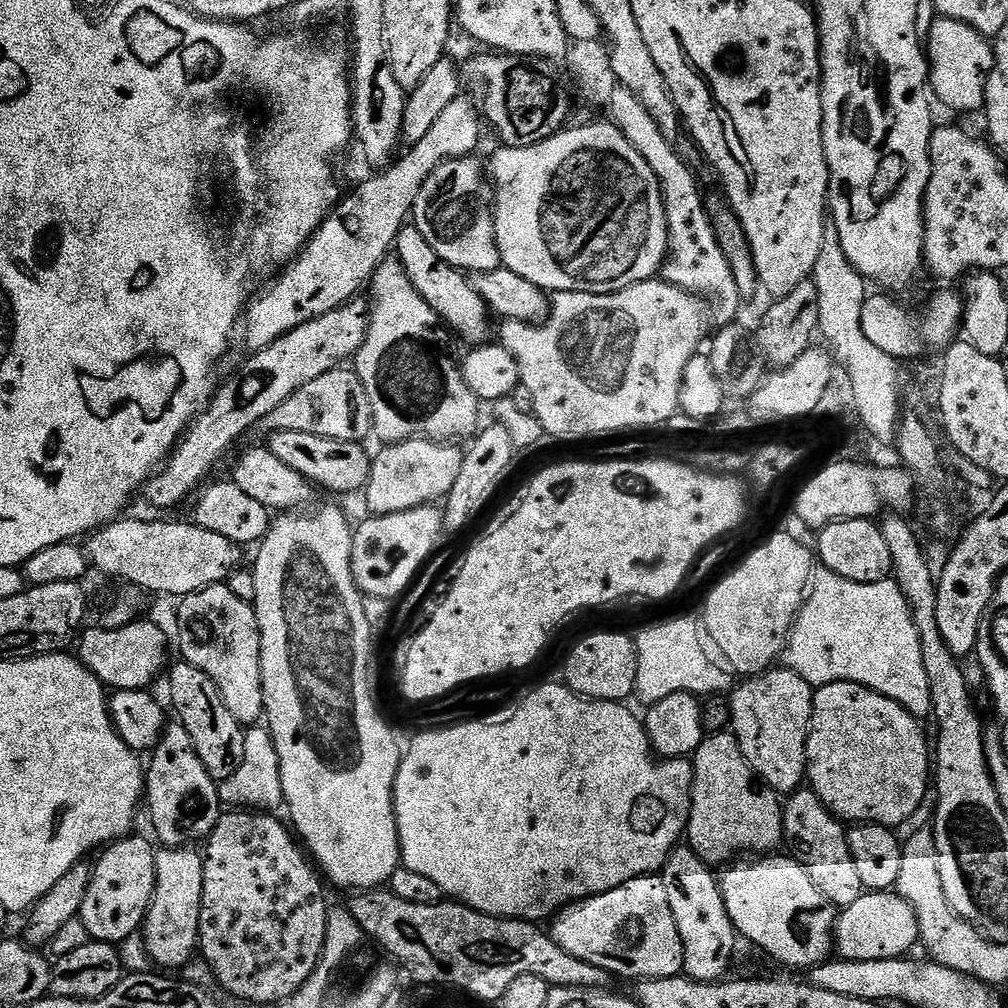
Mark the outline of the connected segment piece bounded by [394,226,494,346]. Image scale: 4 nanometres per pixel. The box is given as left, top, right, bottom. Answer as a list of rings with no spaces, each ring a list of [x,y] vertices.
[[[405,226],[400,229],[400,233],[396,235],[394,252],[399,259],[400,265],[406,270],[410,282],[414,282],[414,290],[418,290],[418,294],[422,294],[424,301],[439,314],[441,321],[447,327],[449,324],[468,343],[468,346],[489,343],[491,336],[488,335],[491,332],[493,335],[494,332],[494,324],[492,328],[493,317],[490,315],[488,304],[477,294],[471,279],[461,269],[440,260],[438,254],[434,254],[434,246],[430,246],[430,242],[426,242],[426,238],[422,238],[422,234],[414,226]]]

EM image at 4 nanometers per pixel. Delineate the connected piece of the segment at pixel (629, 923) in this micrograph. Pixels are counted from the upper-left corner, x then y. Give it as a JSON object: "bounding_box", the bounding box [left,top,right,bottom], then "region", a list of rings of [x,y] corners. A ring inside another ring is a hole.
{"bounding_box":[551,875,684,982],"region":[[[659,875],[639,876],[609,892],[575,900],[551,917],[551,924],[551,938],[566,954],[574,954],[574,958],[582,958],[582,962],[590,962],[590,966],[602,966],[602,970],[613,977],[625,976],[631,982],[639,982],[681,975],[684,966],[682,938],[678,934],[678,922],[674,922],[674,913],[670,911],[666,886],[662,886]]]}

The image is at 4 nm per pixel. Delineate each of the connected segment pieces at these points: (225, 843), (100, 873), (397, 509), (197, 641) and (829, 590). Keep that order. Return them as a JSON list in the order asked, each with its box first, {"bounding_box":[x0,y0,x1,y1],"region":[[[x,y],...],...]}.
[{"bounding_box":[198,810,330,1006],"region":[[[228,810],[214,826],[206,841],[208,852],[204,856],[198,952],[208,963],[207,971],[216,975],[217,982],[230,995],[249,1000],[252,1004],[278,1006],[302,990],[318,966],[326,942],[330,901],[324,897],[325,881],[318,875],[293,833],[286,824],[284,829],[283,822],[274,817],[259,811]]]},{"bounding_box":[78,834,157,944],"region":[[[129,834],[123,840],[115,841],[99,853],[100,861],[95,861],[90,886],[86,890],[86,898],[80,907],[78,919],[84,923],[89,937],[101,944],[124,943],[126,938],[137,935],[143,929],[144,920],[148,917],[148,908],[152,904],[152,895],[156,889],[156,854],[157,845],[144,836]]]},{"bounding_box":[362,438,465,516],"region":[[[413,438],[411,440],[388,442],[383,447],[384,449],[380,453],[375,453],[372,456],[370,478],[362,493],[362,499],[368,503],[369,509],[367,511],[374,516],[402,514],[406,510],[427,508],[443,501],[450,494],[454,481],[458,478],[458,473],[462,471],[465,449],[452,442]]]},{"bounding_box":[180,583,264,726],"region":[[[227,583],[203,588],[183,597],[180,604],[180,652],[185,661],[198,670],[210,674],[214,686],[222,694],[222,702],[238,722],[245,726],[257,723],[264,716],[264,691],[262,690],[262,666],[260,665],[260,624],[256,620],[255,607],[249,601],[238,598],[228,589]]]},{"bounding_box":[783,570,932,718],"region":[[[827,570],[815,573],[804,605],[796,616],[788,644],[784,647],[783,667],[798,674],[813,689],[834,682],[861,684],[871,692],[882,694],[898,702],[911,716],[926,718],[932,716],[930,686],[926,678],[926,666],[922,666],[922,642],[914,626],[912,608],[906,602],[902,590],[889,578],[882,582],[850,582]]]}]

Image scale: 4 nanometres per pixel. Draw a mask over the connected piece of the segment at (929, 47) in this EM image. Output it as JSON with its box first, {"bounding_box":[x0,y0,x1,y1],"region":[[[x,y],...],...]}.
{"bounding_box":[926,18,996,112],"region":[[[936,18],[932,29],[926,32],[926,55],[930,69],[930,88],[939,103],[941,100],[946,107],[956,112],[983,109],[986,82],[996,61],[989,37],[957,20]]]}

